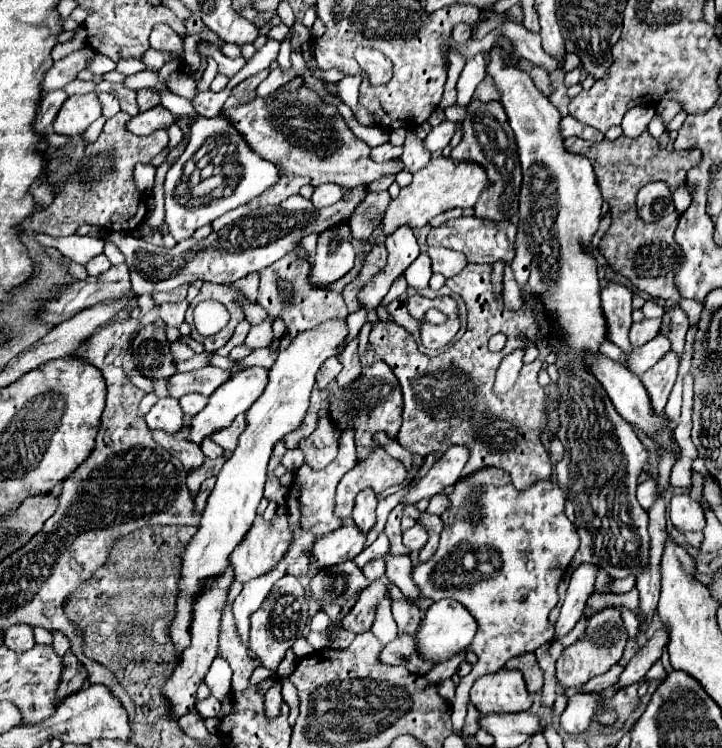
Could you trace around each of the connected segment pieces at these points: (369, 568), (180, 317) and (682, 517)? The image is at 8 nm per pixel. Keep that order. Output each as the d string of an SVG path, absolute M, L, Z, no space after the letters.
M378 559L378 561L372 561L364 567L364 577L368 581L376 581L384 575L384 571L386 571L386 563L384 563L384 559Z
M182 301L182 303L164 303L164 305L160 305L160 309L158 309L160 319L162 319L168 327L180 327L180 323L184 321L186 303L188 303L188 301Z
M674 495L670 501L670 521L676 529L684 531L702 531L704 529L704 511L698 501L690 495Z

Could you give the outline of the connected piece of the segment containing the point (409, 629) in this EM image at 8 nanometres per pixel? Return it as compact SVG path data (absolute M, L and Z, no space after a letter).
M392 601L392 615L398 623L398 635L412 635L422 621L422 611L408 601Z

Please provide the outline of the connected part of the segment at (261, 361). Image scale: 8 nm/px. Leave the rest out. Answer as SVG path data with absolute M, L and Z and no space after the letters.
M266 347L266 349L256 349L256 351L252 351L248 357L244 357L242 361L238 361L244 369L246 367L272 367L274 365L274 361L276 361L276 357L278 357L278 351L280 349L270 349L270 347Z

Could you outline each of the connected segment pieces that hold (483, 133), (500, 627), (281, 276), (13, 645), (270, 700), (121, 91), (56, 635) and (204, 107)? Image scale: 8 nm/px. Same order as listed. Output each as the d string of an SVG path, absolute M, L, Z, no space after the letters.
M470 105L466 107L468 117L462 123L462 141L450 151L452 161L470 161L486 169L488 185L482 191L482 197L474 205L474 217L490 221L508 221L518 211L518 193L522 185L522 169L518 159L518 147L514 133L508 125L504 107L498 105Z
M482 469L482 473L474 473L474 477L466 477L466 481L458 481L454 485L454 493L450 495L452 505L442 515L444 531L440 537L440 547L436 555L420 563L412 569L412 581L418 583L422 597L428 599L454 599L462 603L478 621L478 633L470 643L470 651L478 655L478 663L472 671L462 677L456 687L456 699L452 703L452 728L460 731L466 717L466 705L470 703L468 693L474 681L482 675L496 673L504 663L522 653L534 653L540 645L548 643L554 637L554 627L548 621L550 611L558 603L558 583L566 573L576 549L578 549L578 533L565 514L566 493L555 482L538 481L526 493L514 489L510 475L502 473L502 469Z
M292 253L286 255L282 261L276 261L274 265L260 271L260 289L256 303L262 305L268 315L282 317L286 323L286 335L280 341L286 341L286 345L296 337L298 333L312 329L314 325L320 325L326 319L338 319L348 315L348 309L344 305L344 297L340 293L334 293L332 289L310 289L306 285L306 273L310 269L308 261L296 259Z
M14 625L4 635L4 645L16 653L24 653L34 647L34 633L28 625Z
M277 678L276 683L270 688L270 693L266 693L266 716L270 721L280 713L280 703L282 703L283 679Z
M112 83L108 87L108 91L112 89L112 93L116 95L116 99L120 101L120 107L124 113L128 113L130 117L136 117L136 113L140 111L138 109L138 103L136 103L136 91L132 89L126 89L122 83Z
M54 631L52 633L53 636L53 647L56 653L59 656L64 656L64 654L69 650L70 643L68 641L68 638L65 637L63 633L60 633L59 631Z
M224 89L220 93L212 93L212 91L198 91L196 97L190 101L192 107L202 115L202 117L216 117L228 97L230 89Z

